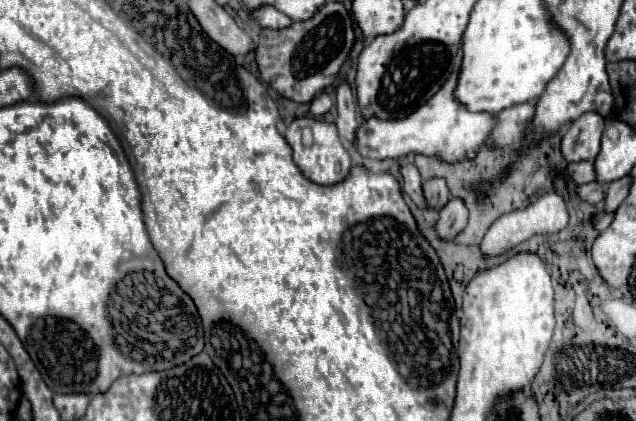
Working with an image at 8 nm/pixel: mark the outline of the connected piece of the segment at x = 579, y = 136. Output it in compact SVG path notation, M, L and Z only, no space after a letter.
M587 112L577 118L561 140L561 154L567 162L589 160L593 162L599 154L599 140L603 132L603 118L595 112Z

